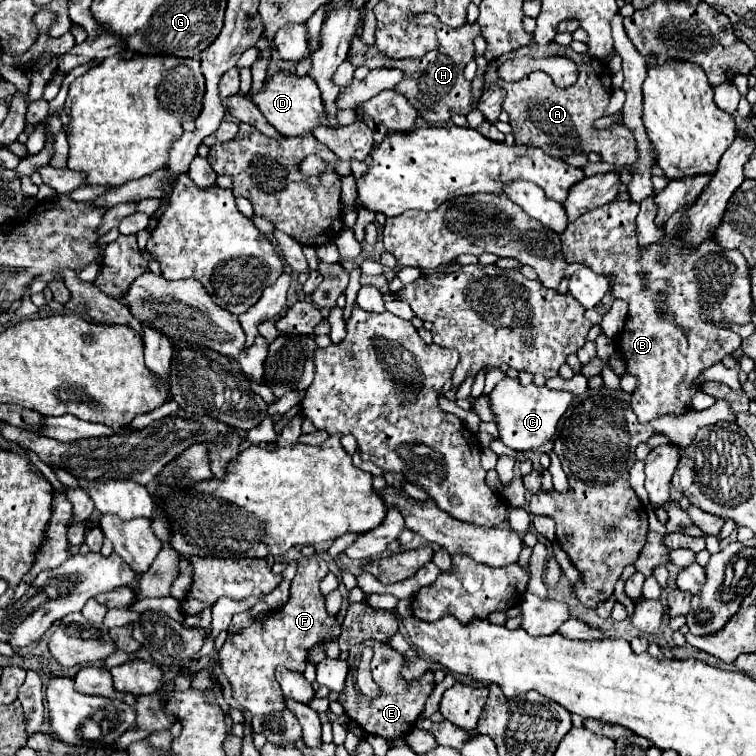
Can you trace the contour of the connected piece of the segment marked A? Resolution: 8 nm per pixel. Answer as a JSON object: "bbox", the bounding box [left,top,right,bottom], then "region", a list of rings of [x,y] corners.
{"bbox":[484,43,636,167],"region":[[[550,43],[550,47],[558,49],[560,55],[568,55],[578,65],[578,81],[566,89],[556,87],[548,75],[544,73],[532,73],[518,83],[504,83],[498,77],[498,65],[502,65],[502,59],[490,61],[486,67],[484,81],[494,81],[494,85],[502,87],[506,91],[502,109],[510,115],[512,135],[516,137],[518,145],[528,147],[542,147],[542,151],[550,157],[566,157],[572,153],[598,153],[604,163],[612,163],[618,167],[632,165],[636,161],[636,141],[632,139],[632,131],[628,131],[624,125],[614,125],[610,129],[594,129],[592,123],[604,115],[606,105],[610,101],[612,89],[610,89],[610,75],[600,59],[592,55],[576,55],[570,51],[570,47],[560,47],[556,43]]]}

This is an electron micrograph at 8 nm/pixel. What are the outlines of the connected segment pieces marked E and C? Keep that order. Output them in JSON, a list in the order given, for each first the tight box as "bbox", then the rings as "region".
[{"bbox":[338,639,434,741],"region":[[[369,639],[363,642],[365,647],[372,647],[374,649],[374,659],[372,659],[372,671],[374,671],[374,681],[378,683],[380,687],[380,695],[376,699],[368,699],[364,697],[358,689],[356,689],[356,681],[354,681],[354,675],[350,673],[348,679],[346,679],[346,687],[342,689],[340,697],[338,697],[338,703],[344,707],[346,715],[356,721],[366,733],[370,735],[382,735],[384,739],[392,741],[392,739],[398,739],[398,737],[404,737],[408,735],[408,729],[414,727],[416,719],[420,717],[420,713],[424,711],[424,703],[428,699],[428,695],[432,693],[434,689],[434,673],[432,671],[426,671],[422,675],[422,679],[418,681],[404,681],[400,671],[404,667],[404,657],[400,653],[396,653],[390,645],[382,645],[382,643],[376,643],[373,639]]]},{"bbox":[488,379,572,451],"region":[[[504,379],[500,381],[494,391],[488,395],[488,403],[494,417],[494,423],[500,433],[500,441],[516,451],[530,451],[534,447],[544,445],[552,435],[556,433],[558,419],[564,415],[564,411],[572,403],[572,393],[568,391],[550,391],[546,387],[536,387],[534,383],[524,387],[518,379]]]}]

